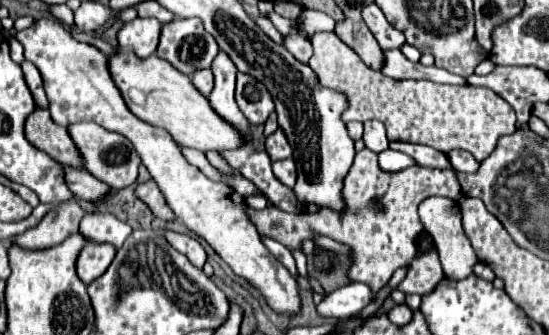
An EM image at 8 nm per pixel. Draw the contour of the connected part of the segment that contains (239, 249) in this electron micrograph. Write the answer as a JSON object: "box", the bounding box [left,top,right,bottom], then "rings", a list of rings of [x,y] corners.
{"box":[16,16,298,314],"rings":[[[52,16],[34,20],[30,28],[16,34],[16,40],[24,46],[24,58],[30,60],[42,74],[44,90],[50,100],[48,110],[56,124],[68,128],[68,124],[74,122],[96,122],[106,130],[126,136],[134,144],[142,164],[148,168],[152,180],[158,184],[174,216],[194,234],[202,236],[238,276],[256,286],[268,300],[270,308],[288,314],[298,312],[298,284],[262,244],[256,226],[252,224],[252,220],[248,220],[246,200],[232,188],[210,182],[196,166],[188,164],[180,146],[172,140],[172,136],[168,136],[168,132],[144,124],[142,120],[136,120],[132,112],[128,112],[120,90],[116,88],[116,84],[112,84],[108,56],[104,56],[96,46],[72,38],[62,22],[54,20]]]}

